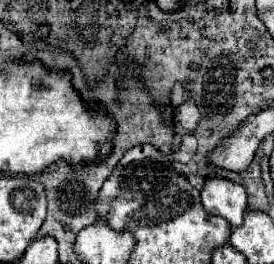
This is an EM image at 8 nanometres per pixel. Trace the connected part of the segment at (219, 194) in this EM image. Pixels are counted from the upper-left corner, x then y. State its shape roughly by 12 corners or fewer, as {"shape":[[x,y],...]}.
{"shape":[[210,177],[202,205],[238,227],[246,191],[230,179]]}

